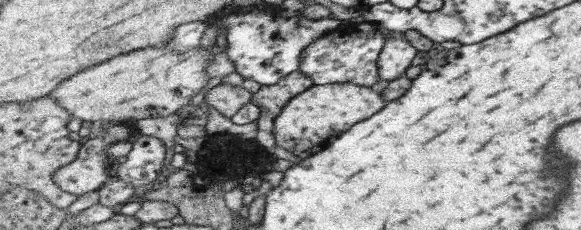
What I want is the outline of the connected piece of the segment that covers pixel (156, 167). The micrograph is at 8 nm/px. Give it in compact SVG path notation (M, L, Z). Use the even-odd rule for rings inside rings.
M144 135L133 142L131 153L120 167L117 177L141 187L154 183L164 170L167 144L154 136Z

